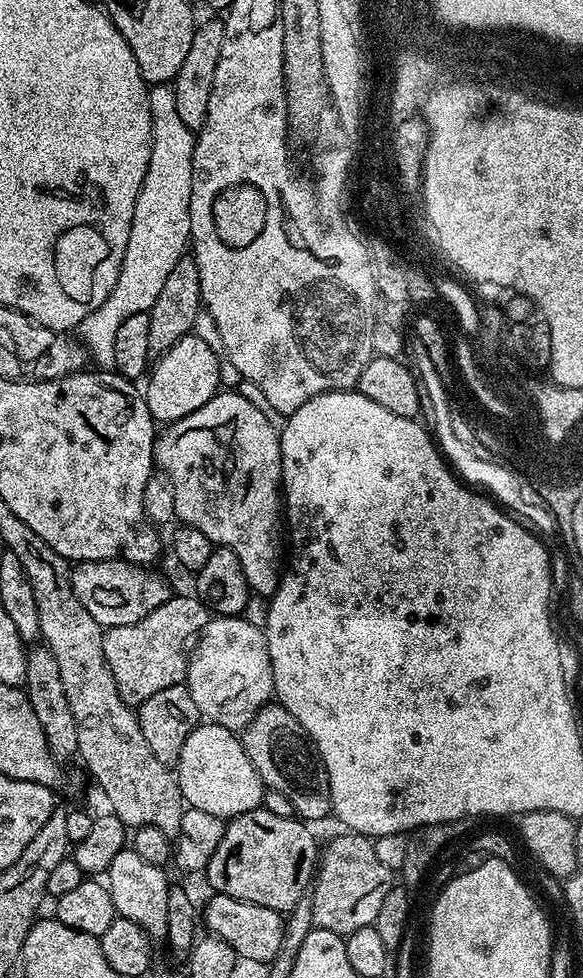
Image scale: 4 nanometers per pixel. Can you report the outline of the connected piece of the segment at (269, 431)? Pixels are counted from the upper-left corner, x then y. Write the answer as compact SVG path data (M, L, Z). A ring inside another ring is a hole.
M221 390L215 396L210 398L210 402L206 402L206 406L198 406L198 410L194 410L194 414L186 414L186 418L171 421L167 425L168 428L159 433L156 438L156 445L152 451L152 458L155 467L161 473L167 475L168 481L174 488L174 510L176 511L175 519L180 524L189 524L198 530L202 530L202 534L206 534L206 538L212 540L213 545L221 548L229 548L234 550L234 554L238 554L238 562L242 562L242 574L246 574L246 582L249 589L253 593L256 592L264 598L271 598L276 593L277 586L280 585L282 579L281 569L276 569L276 519L282 516L282 477L280 474L280 432L266 420L265 414L258 410L258 406L253 402L248 402L246 398L239 395L236 390Z

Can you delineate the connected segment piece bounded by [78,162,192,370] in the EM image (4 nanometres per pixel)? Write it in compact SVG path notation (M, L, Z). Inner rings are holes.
M150 162L146 170L146 178L142 182L142 190L136 199L134 206L134 218L128 231L126 250L122 258L122 266L118 274L118 282L110 290L106 302L98 306L89 316L82 318L78 325L78 340L90 353L93 361L97 360L99 367L104 370L111 369L116 363L116 335L118 326L130 318L130 314L147 312L154 306L154 298L162 294L162 286L174 270L174 262L178 262L180 256L185 255L192 239L190 230L190 194L192 193L192 162Z

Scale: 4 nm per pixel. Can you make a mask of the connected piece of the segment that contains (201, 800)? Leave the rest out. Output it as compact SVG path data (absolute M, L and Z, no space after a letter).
M201 722L186 738L180 760L174 765L174 775L180 784L185 805L217 814L249 812L264 803L265 786L258 779L254 762L240 747L240 738L226 726Z

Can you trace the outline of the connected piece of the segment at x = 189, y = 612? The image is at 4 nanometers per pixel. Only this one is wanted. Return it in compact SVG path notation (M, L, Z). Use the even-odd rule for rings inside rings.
M176 594L141 619L144 628L140 628L140 632L128 627L128 632L132 632L132 636L128 636L128 640L132 640L132 644L128 644L128 648L132 648L132 652L128 652L128 680L144 680L144 692L151 694L171 684L184 684L186 678L181 676L180 668L187 672L188 658L209 619L210 610L203 600L192 594ZM136 640L140 640L140 644L136 644ZM140 672L144 672L144 676L140 676Z

